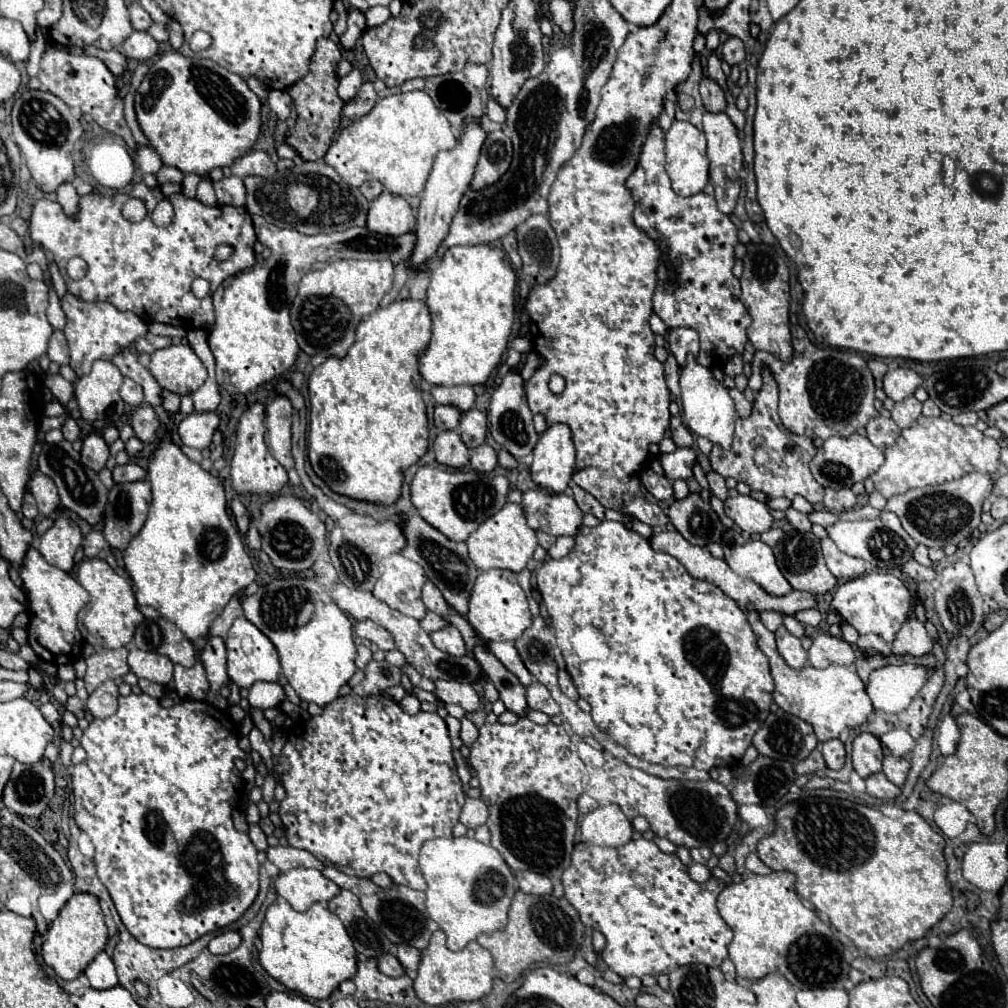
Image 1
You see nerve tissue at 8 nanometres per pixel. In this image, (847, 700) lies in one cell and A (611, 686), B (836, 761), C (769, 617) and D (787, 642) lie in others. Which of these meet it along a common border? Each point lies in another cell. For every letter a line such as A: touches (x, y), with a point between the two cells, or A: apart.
A: touches (763, 654)
B: touches (829, 739)
C: touches (764, 624)
D: touches (783, 657)

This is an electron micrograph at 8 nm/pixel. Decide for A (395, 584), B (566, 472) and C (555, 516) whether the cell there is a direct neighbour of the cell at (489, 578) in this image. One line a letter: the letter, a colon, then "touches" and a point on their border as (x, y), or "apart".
A: apart
B: apart
C: apart

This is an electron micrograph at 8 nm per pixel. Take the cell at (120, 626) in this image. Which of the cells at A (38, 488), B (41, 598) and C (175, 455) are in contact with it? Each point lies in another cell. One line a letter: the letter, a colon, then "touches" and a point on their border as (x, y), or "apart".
A: apart
B: touches (82, 608)
C: touches (135, 598)

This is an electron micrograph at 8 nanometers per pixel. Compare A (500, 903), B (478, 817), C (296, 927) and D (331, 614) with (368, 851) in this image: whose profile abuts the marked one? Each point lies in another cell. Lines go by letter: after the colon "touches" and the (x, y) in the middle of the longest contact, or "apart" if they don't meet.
A: touches (418, 858)
B: touches (461, 809)
C: apart
D: touches (331, 702)

